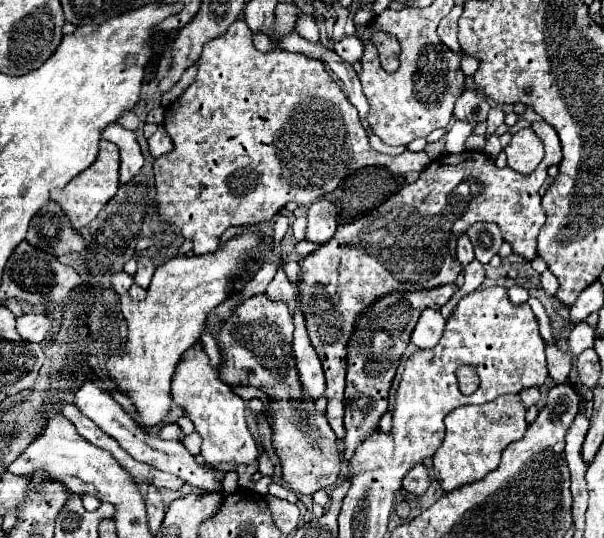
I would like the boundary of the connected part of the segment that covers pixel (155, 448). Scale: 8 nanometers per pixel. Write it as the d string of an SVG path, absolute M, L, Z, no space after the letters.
M84 381L84 385L74 393L74 405L76 405L76 409L78 409L82 415L86 415L88 419L92 419L106 435L114 437L114 439L120 443L120 447L122 447L124 451L128 451L136 461L142 461L142 463L148 463L148 465L152 465L152 467L156 467L156 469L160 469L160 471L172 473L172 475L180 477L184 483L194 485L194 487L200 487L200 489L204 489L204 491L222 491L222 485L214 479L214 475L208 473L208 471L204 471L202 465L198 465L198 463L194 461L194 457L188 453L188 449L186 449L182 443L178 443L178 441L162 441L162 439L158 439L158 437L152 437L152 435L144 433L144 431L124 413L124 409L122 409L116 401L114 401L108 393L104 393L104 391L100 391L98 387L94 387L92 381Z

